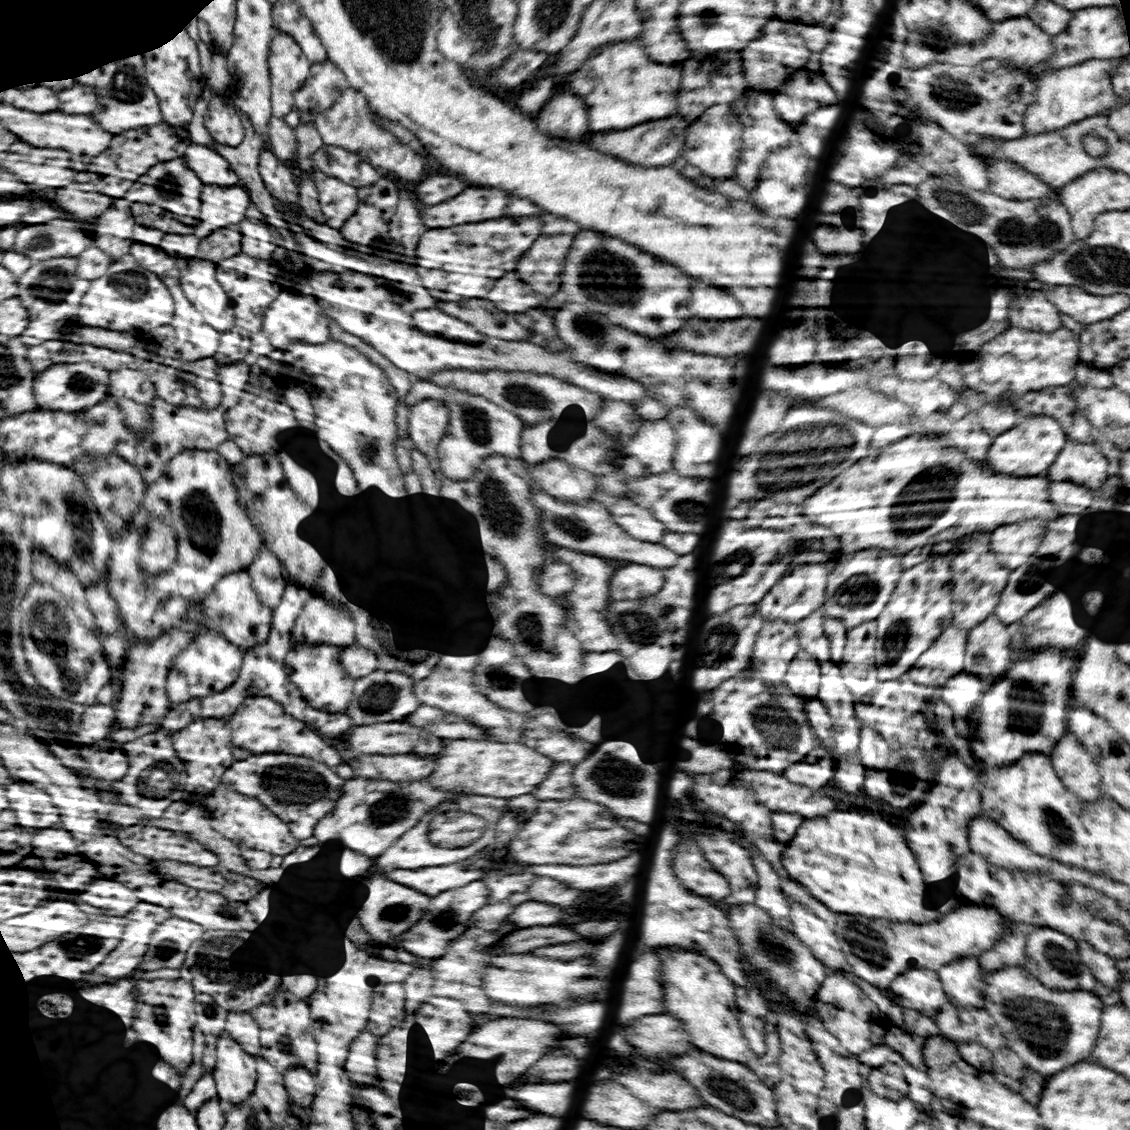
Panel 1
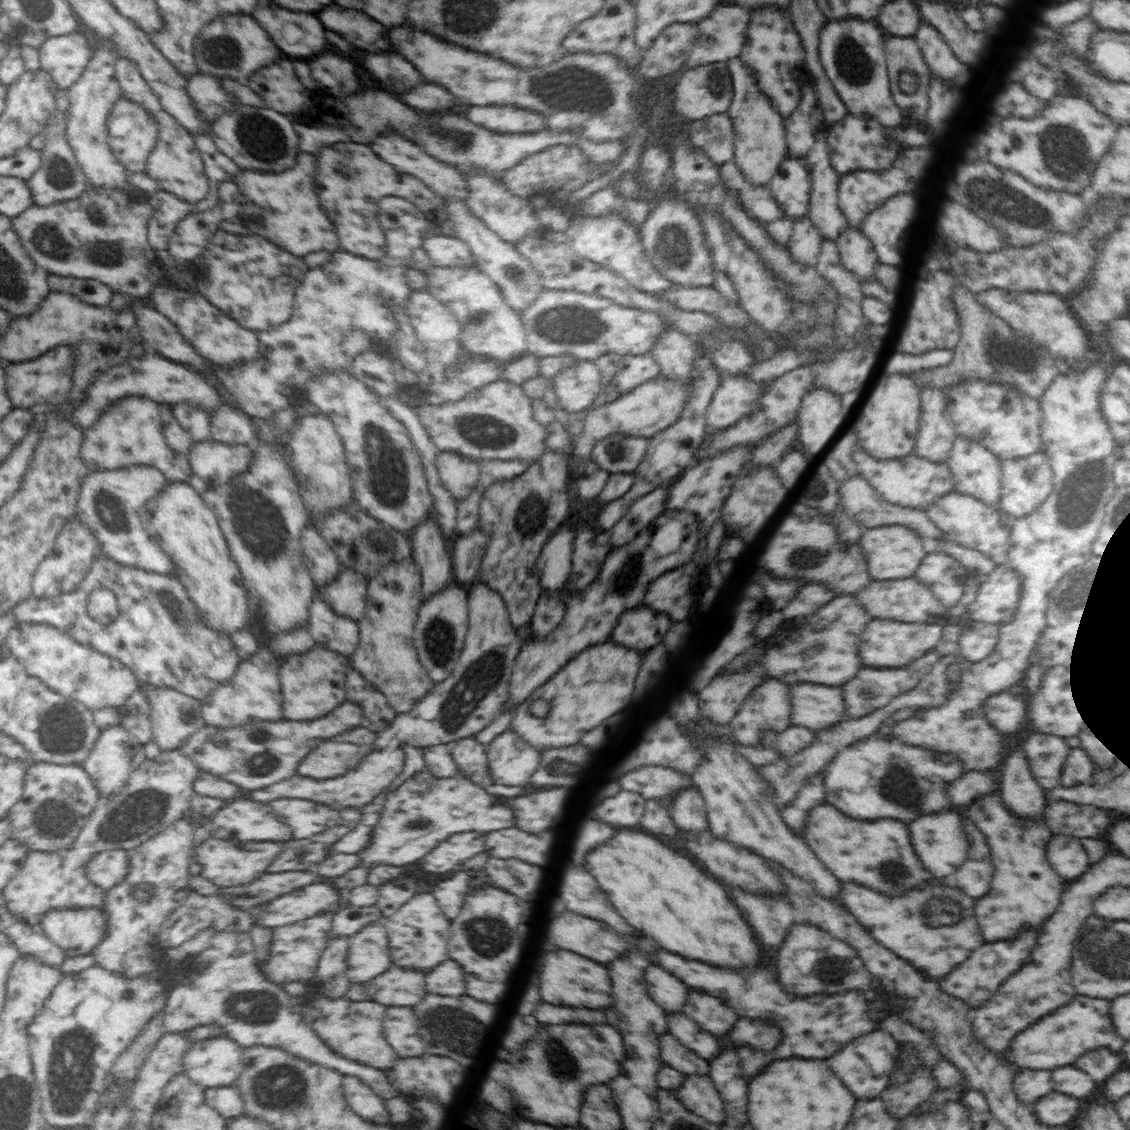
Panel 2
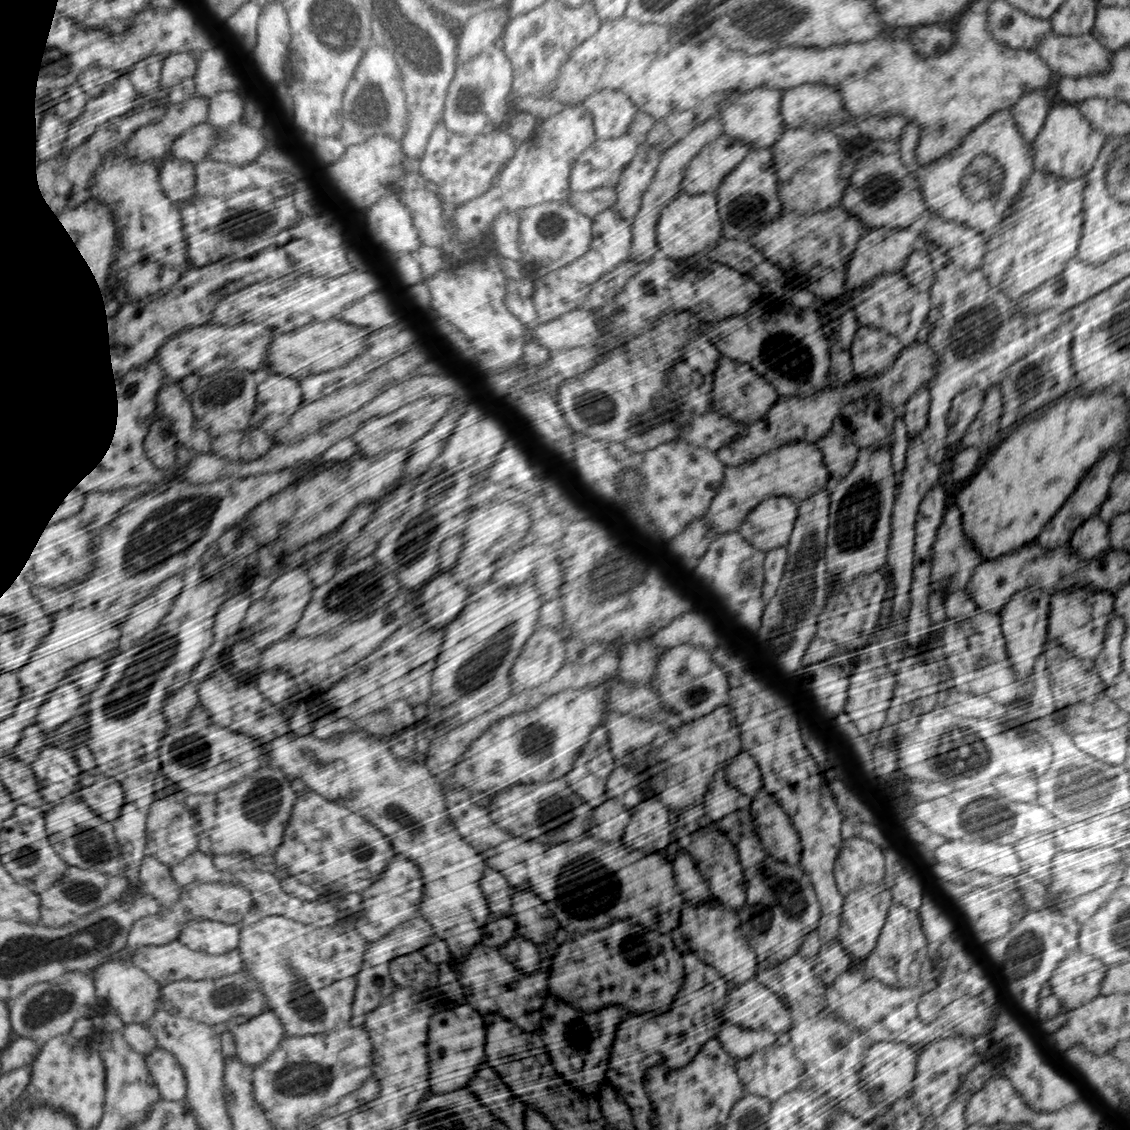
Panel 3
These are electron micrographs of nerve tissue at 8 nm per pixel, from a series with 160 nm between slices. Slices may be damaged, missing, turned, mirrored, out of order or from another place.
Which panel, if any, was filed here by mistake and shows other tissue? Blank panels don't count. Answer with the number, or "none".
none

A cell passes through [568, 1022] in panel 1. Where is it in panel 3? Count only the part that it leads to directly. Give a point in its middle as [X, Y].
[993, 858]

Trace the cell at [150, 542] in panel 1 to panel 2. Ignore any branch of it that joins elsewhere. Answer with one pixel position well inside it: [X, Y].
[46, 380]

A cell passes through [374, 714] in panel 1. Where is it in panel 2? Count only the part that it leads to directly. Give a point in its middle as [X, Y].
[349, 597]

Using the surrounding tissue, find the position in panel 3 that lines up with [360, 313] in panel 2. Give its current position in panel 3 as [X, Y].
[348, 754]

